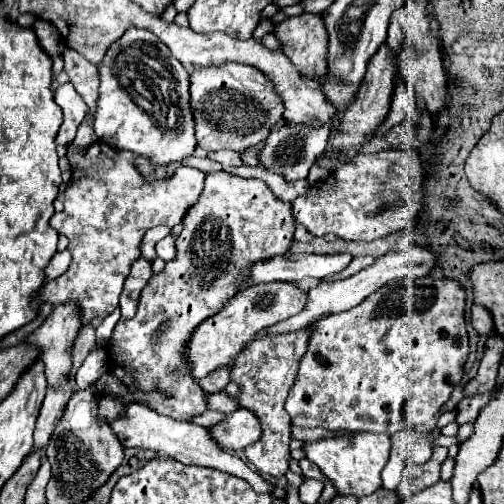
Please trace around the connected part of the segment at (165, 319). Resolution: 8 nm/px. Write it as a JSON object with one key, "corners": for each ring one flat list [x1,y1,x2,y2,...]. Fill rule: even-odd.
{"corners":[[216,171,216,173,206,173,206,183,204,191,190,207,182,219,182,233,176,239,178,247,178,257,170,263,166,263,164,271,156,277,150,277,148,285,144,287,140,295,140,305,138,313,130,319,124,321,120,319,112,339,110,339,110,349,108,349,108,371,120,377,120,381,128,389,138,389,138,391,166,391,172,395,170,401,164,403,146,403,150,409,168,415,172,419,190,419,194,415,200,415,206,411,206,399,204,391,194,383,190,375,190,367,186,367,184,361,184,347,190,337,190,333,208,317,218,313,222,305,238,291,238,285,246,279,248,269,252,263,270,259,274,255,282,255,288,251,294,235,294,217,292,217,292,205,276,199,272,191,266,187,264,181,260,179,244,179,226,171],[166,323,166,335,162,335,158,347,150,345,150,337,156,331,158,325]]}

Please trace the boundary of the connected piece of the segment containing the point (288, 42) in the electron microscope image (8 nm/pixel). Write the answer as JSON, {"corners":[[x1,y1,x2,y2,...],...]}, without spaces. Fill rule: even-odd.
{"corners":[[300,13,288,17,274,25,274,35,286,57,308,81,326,75,328,35,322,15]]}

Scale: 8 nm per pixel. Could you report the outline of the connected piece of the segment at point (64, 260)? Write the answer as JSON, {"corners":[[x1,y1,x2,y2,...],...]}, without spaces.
{"corners":[[68,251,56,253,56,255,52,257,52,261,50,261,50,265,44,269,46,279,56,279,56,277,60,277,60,275,70,267,70,261,72,261,72,257,70,257]]}

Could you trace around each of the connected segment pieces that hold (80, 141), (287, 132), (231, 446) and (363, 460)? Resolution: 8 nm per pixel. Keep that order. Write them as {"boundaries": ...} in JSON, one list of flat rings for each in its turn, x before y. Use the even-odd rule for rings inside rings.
{"boundaries":[[[82,123,82,125,78,127,78,133,76,133,74,143,76,143,78,147,86,147,86,145,92,145,94,141,98,141,98,137,94,135,94,129,92,129,88,123]],[[286,121,268,135,268,139,258,151,258,159,266,171,278,173,286,181,298,181,308,177,308,171,314,165,316,157,324,153,328,139,330,139,330,127,298,127]],[[244,407,226,413,226,419,208,429,214,441,226,451,242,451,260,437,260,423,256,415]],[[358,431,352,435,338,435,338,437,326,437,326,439,318,439,312,443,304,443,302,449,304,449,306,457,312,463,316,463,328,479,332,479,334,487,338,489,338,495,362,497,362,495,370,495,382,487,380,473,388,463,392,443,386,433,376,435,376,433]]]}

